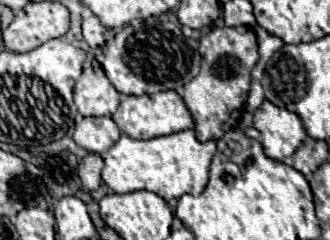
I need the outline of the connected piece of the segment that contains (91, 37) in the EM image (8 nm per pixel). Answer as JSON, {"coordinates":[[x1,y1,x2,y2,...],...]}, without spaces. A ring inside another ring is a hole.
{"coordinates":[[96,16,82,22,82,34,84,34,84,40,88,42,90,48,102,48,104,46,106,28,102,26,102,22]]}

